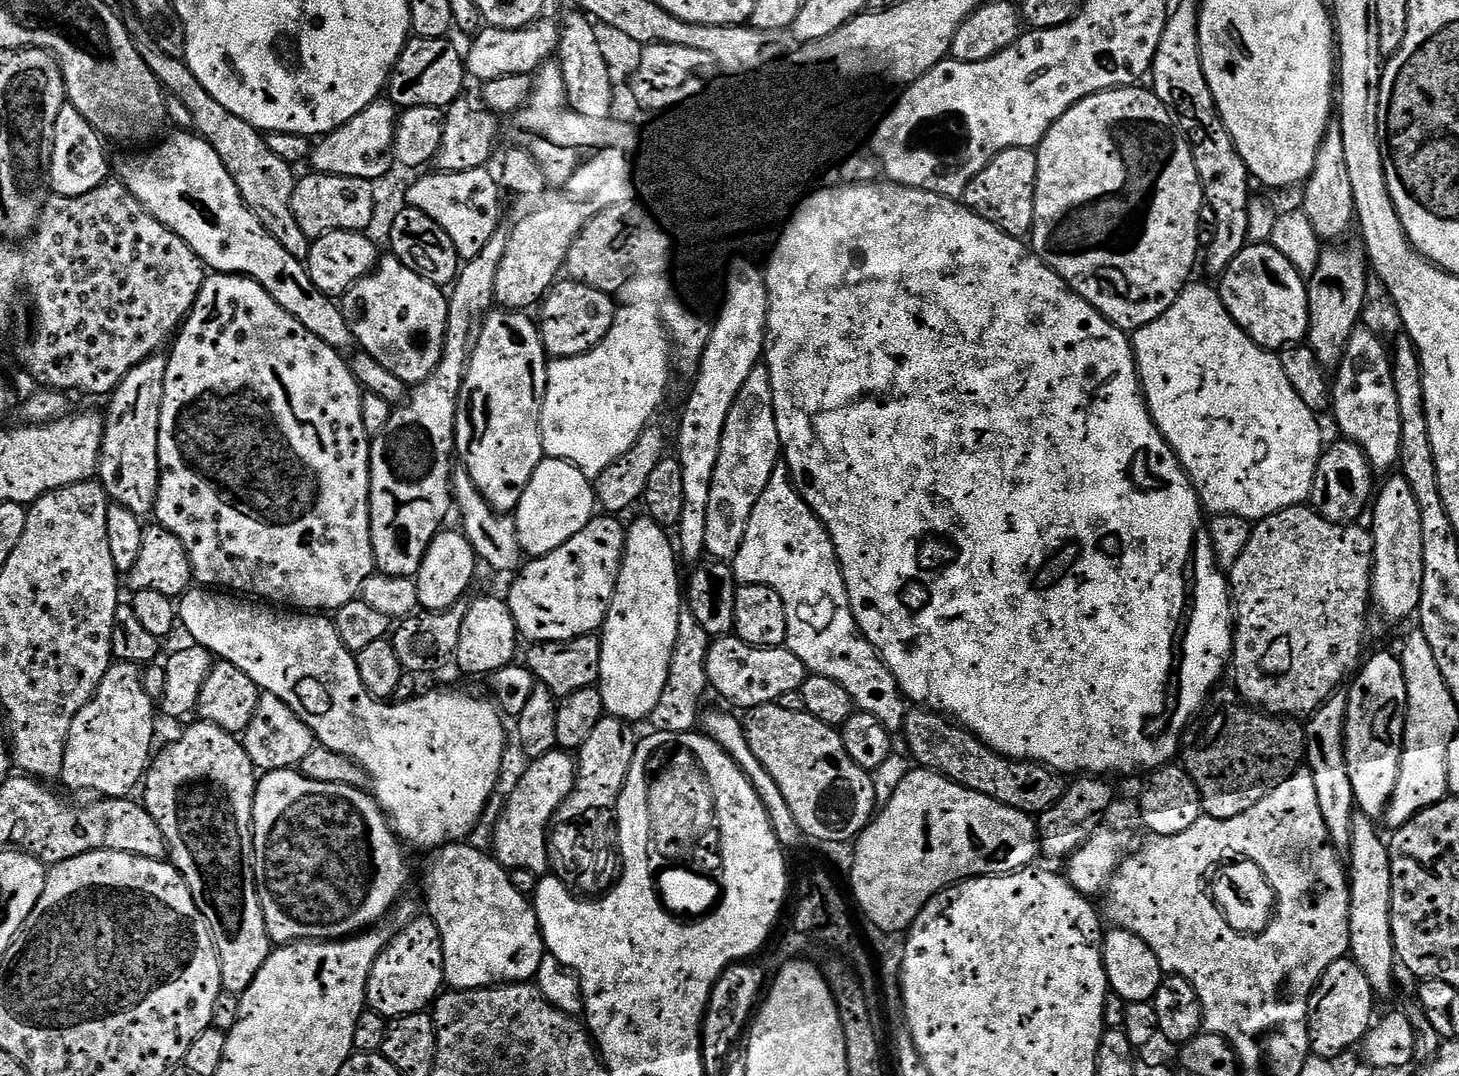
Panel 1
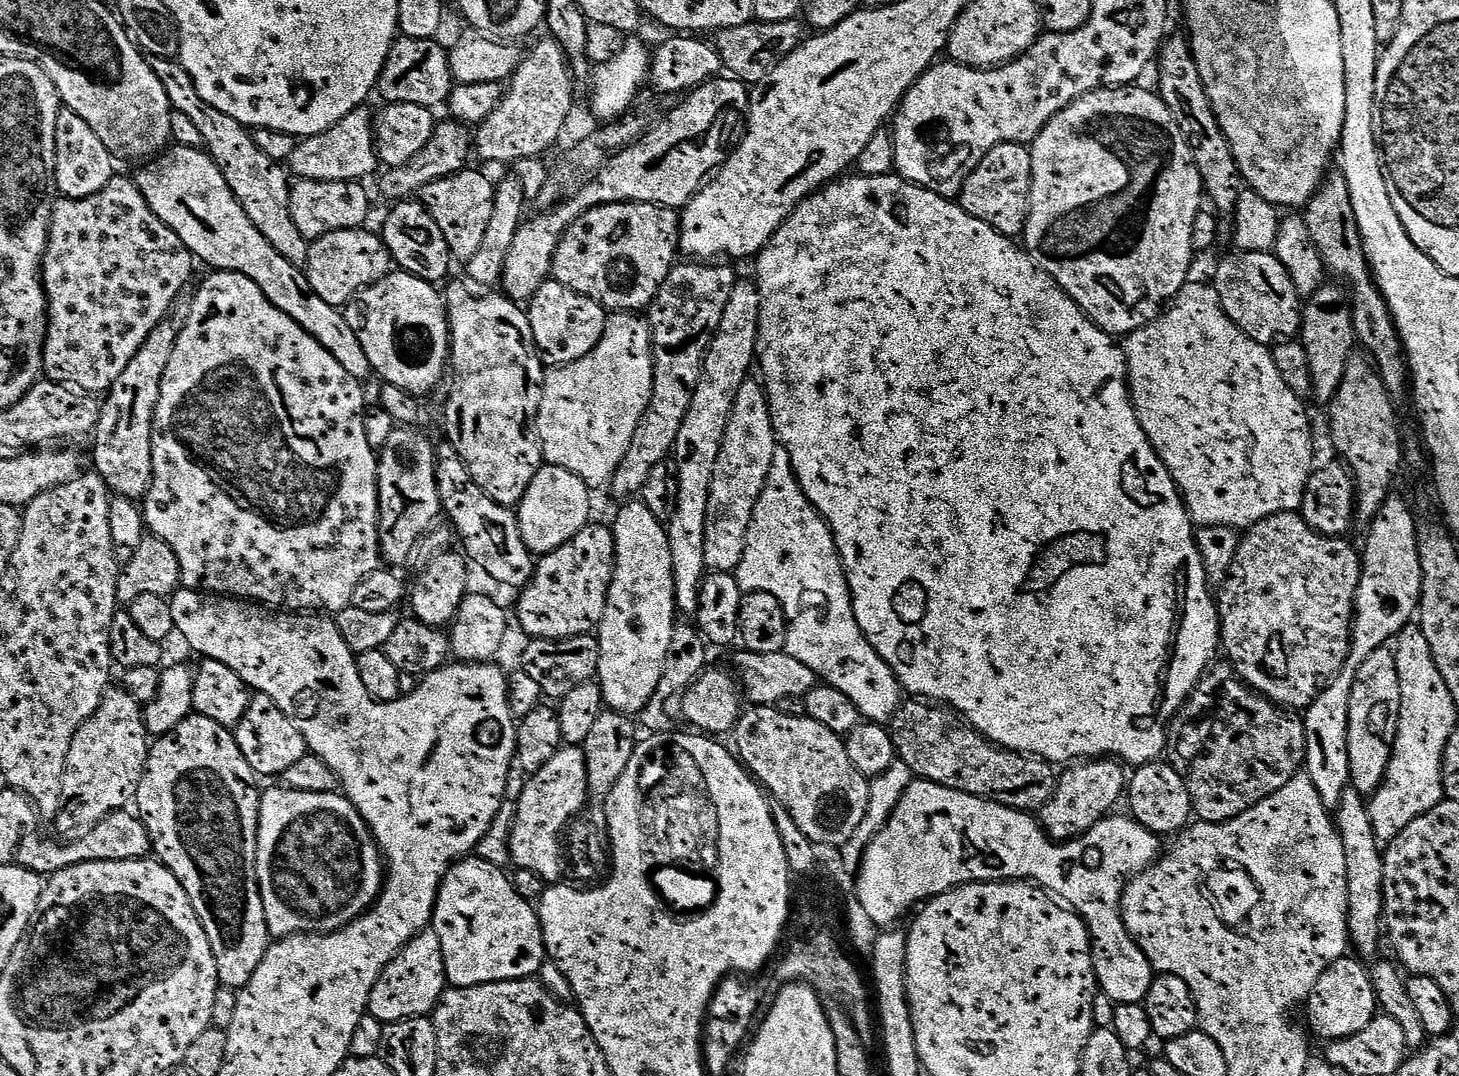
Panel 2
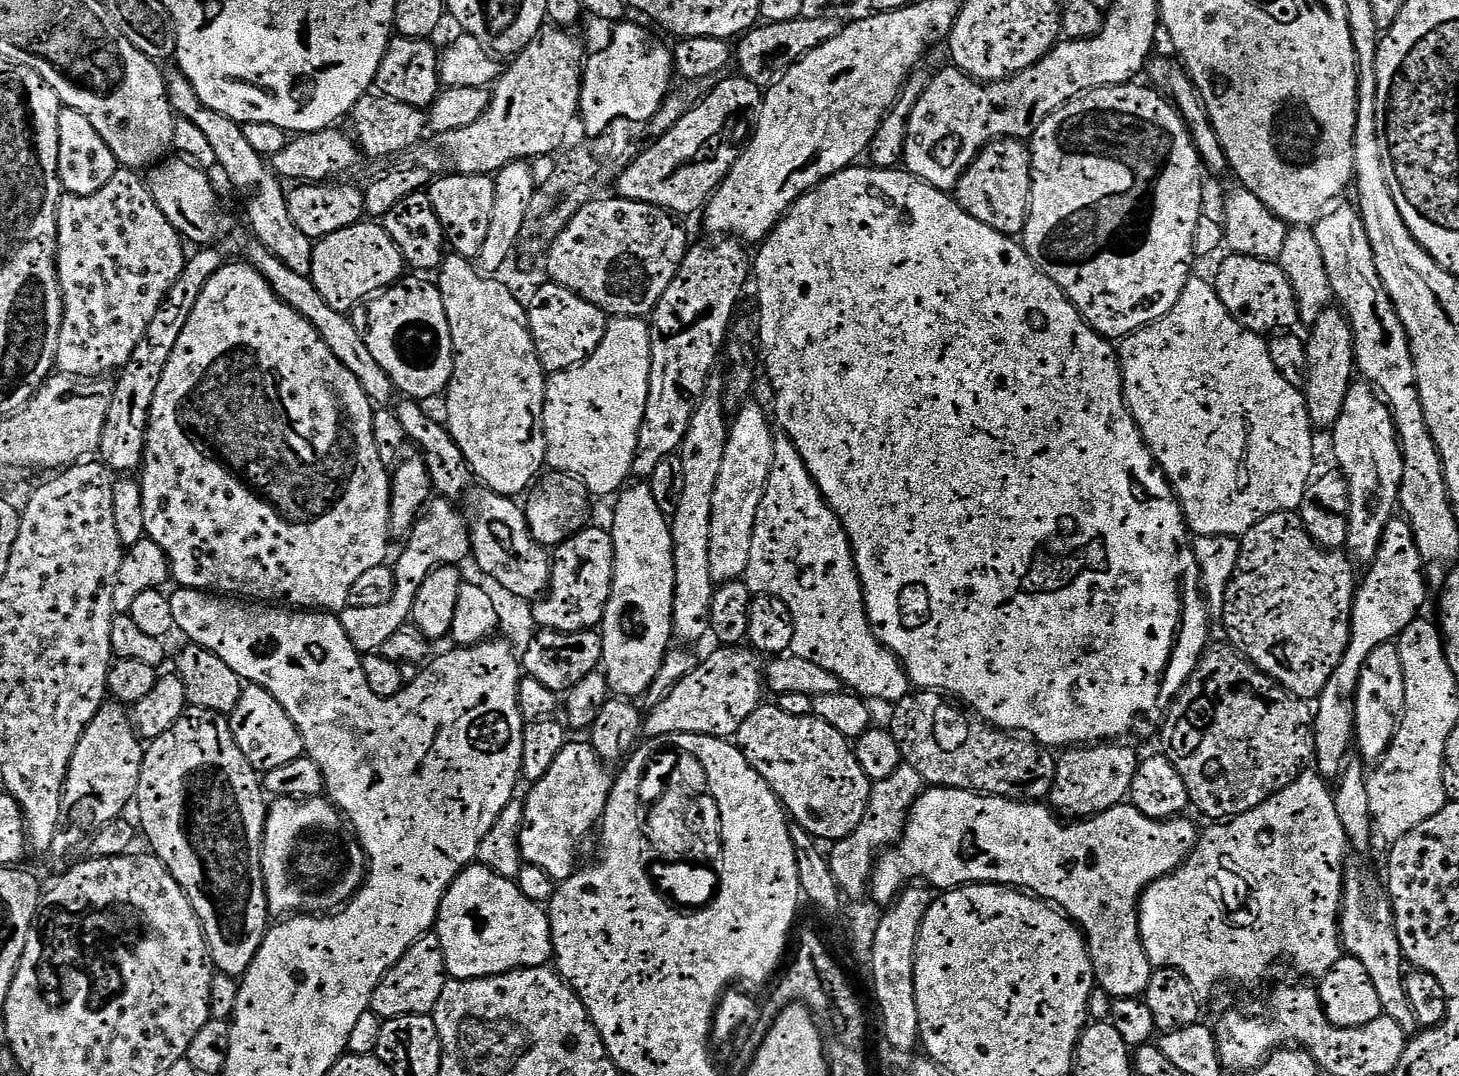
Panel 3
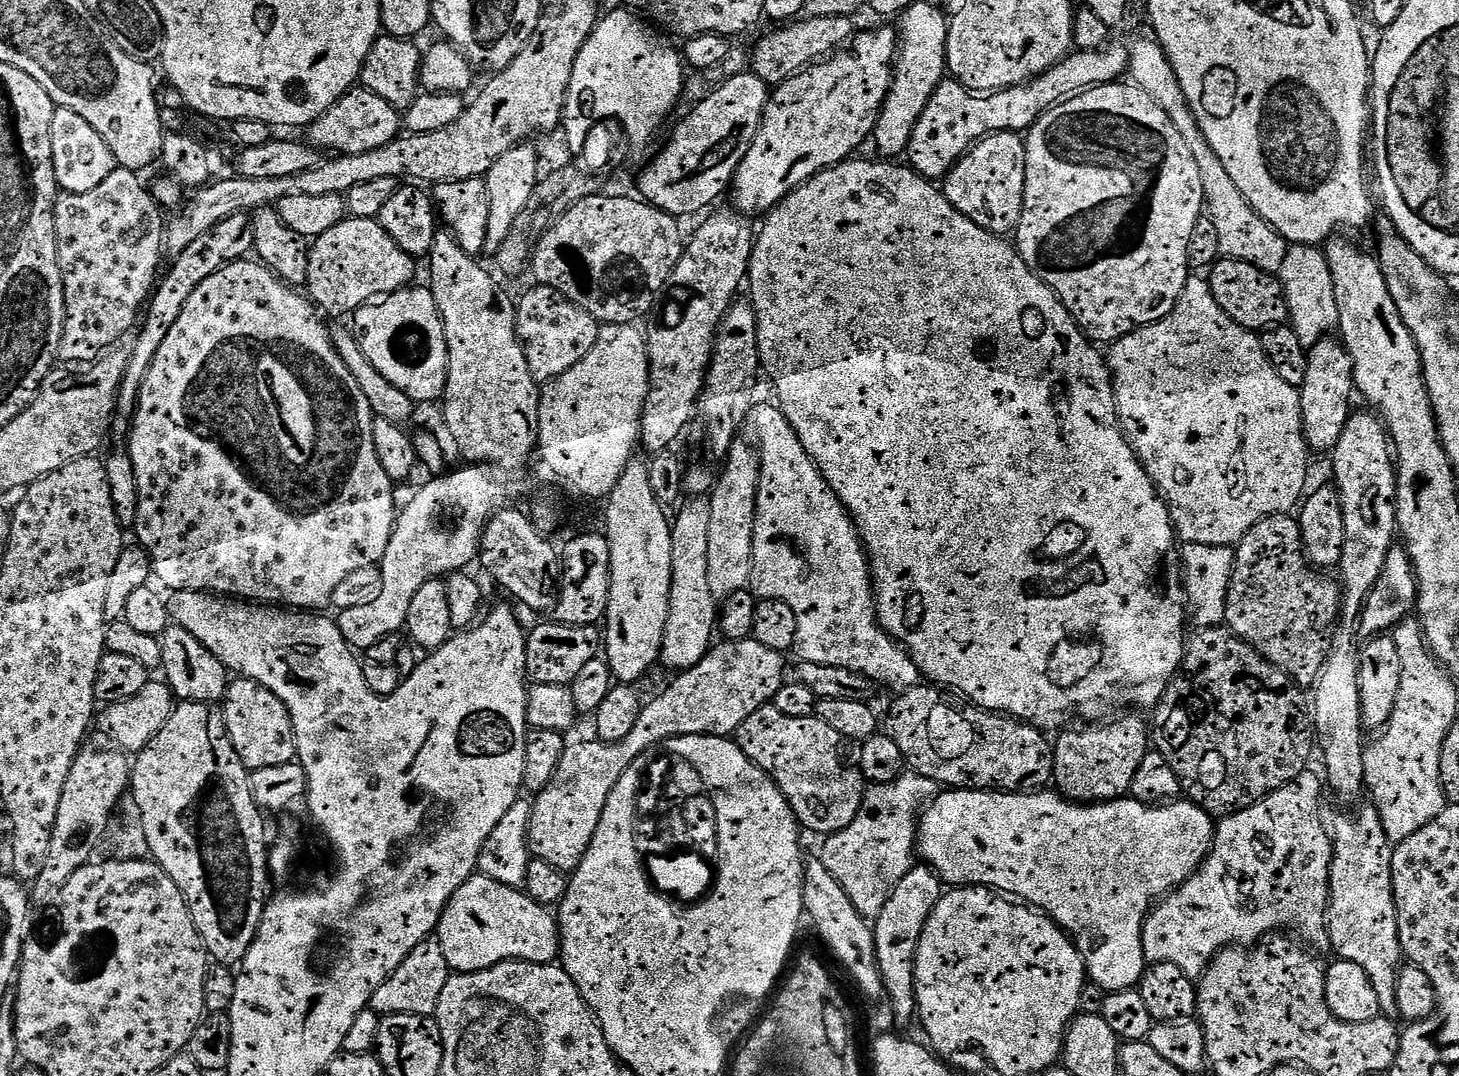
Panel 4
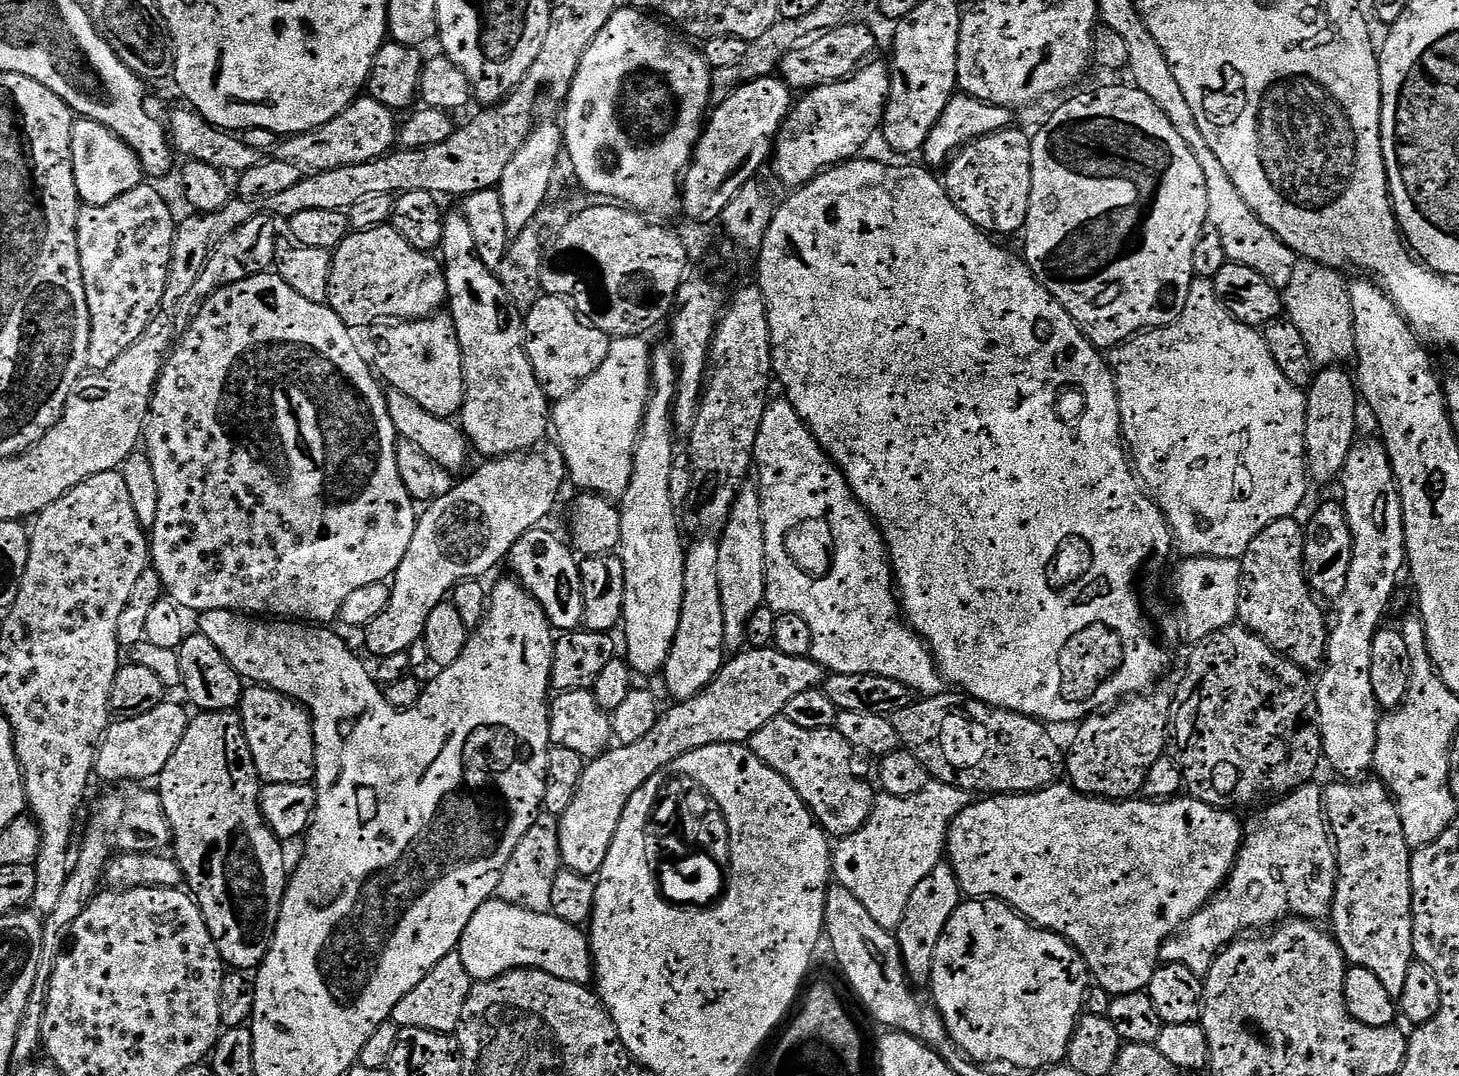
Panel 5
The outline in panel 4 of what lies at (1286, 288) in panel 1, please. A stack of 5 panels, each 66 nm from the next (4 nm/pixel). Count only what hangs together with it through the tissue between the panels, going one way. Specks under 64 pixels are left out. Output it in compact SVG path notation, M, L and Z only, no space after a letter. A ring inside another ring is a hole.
M1221 258L1210 269L1210 283L1218 305L1235 324L1249 330L1271 330L1289 319L1287 298L1279 279L1258 266ZM1212 275L1212 276L1211 276Z

